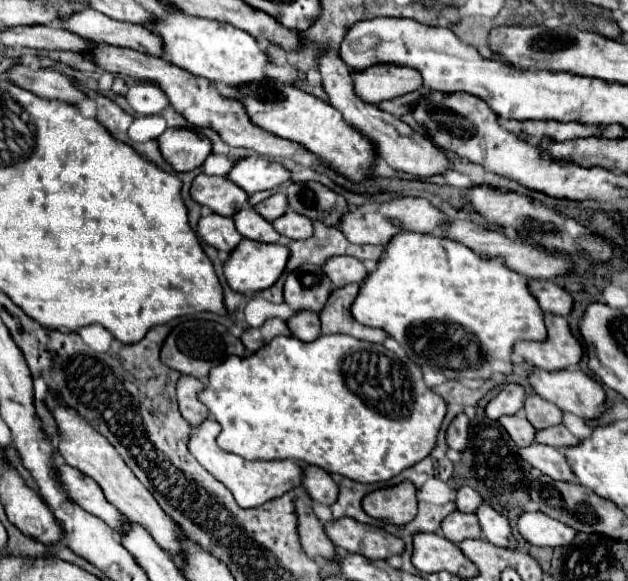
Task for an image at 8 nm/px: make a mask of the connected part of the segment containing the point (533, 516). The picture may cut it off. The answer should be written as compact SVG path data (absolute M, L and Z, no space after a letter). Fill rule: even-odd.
M524 512L518 518L518 530L522 538L534 546L566 546L576 536L574 528L542 512Z

